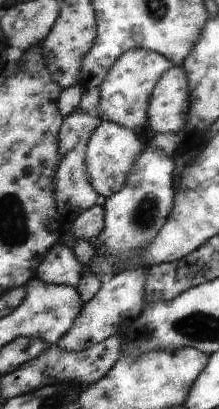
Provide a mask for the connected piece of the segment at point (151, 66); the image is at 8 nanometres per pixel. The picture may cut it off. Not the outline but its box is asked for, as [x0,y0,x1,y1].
[96,48,172,133]

